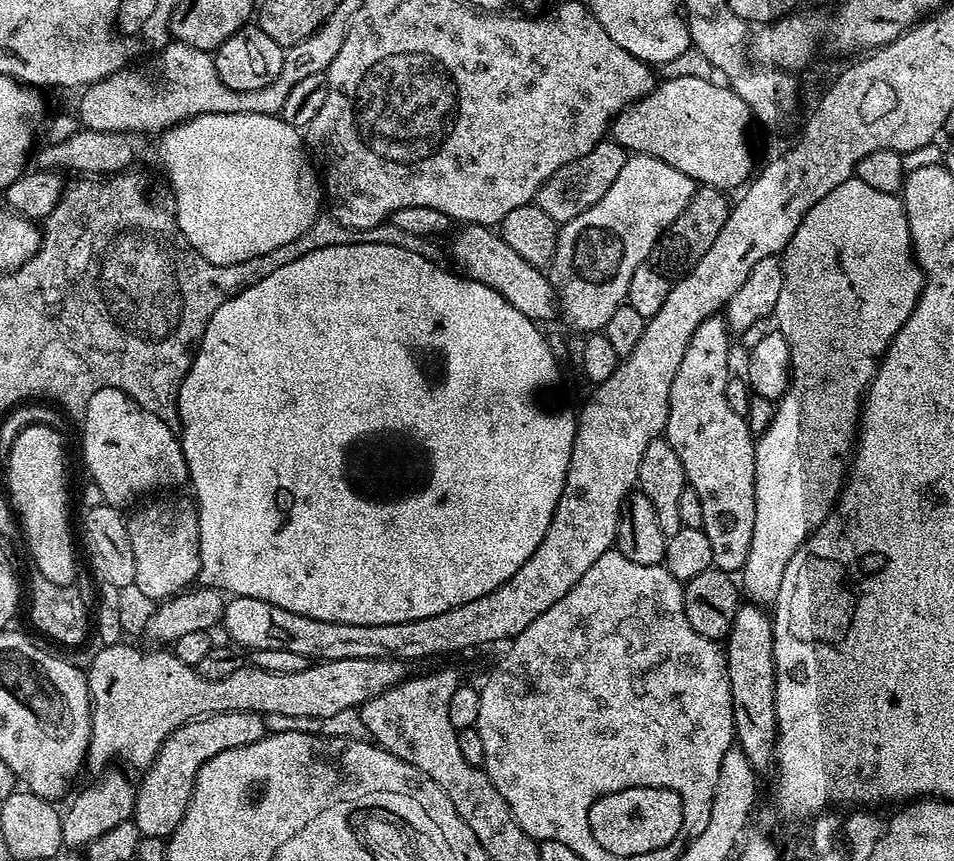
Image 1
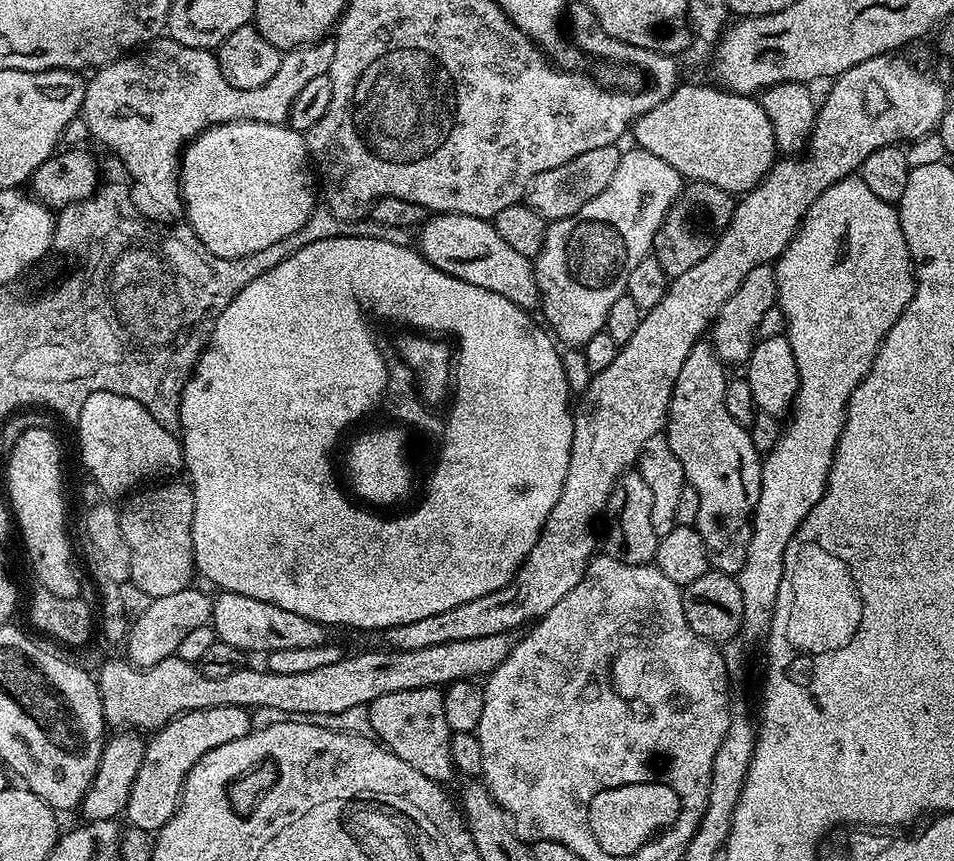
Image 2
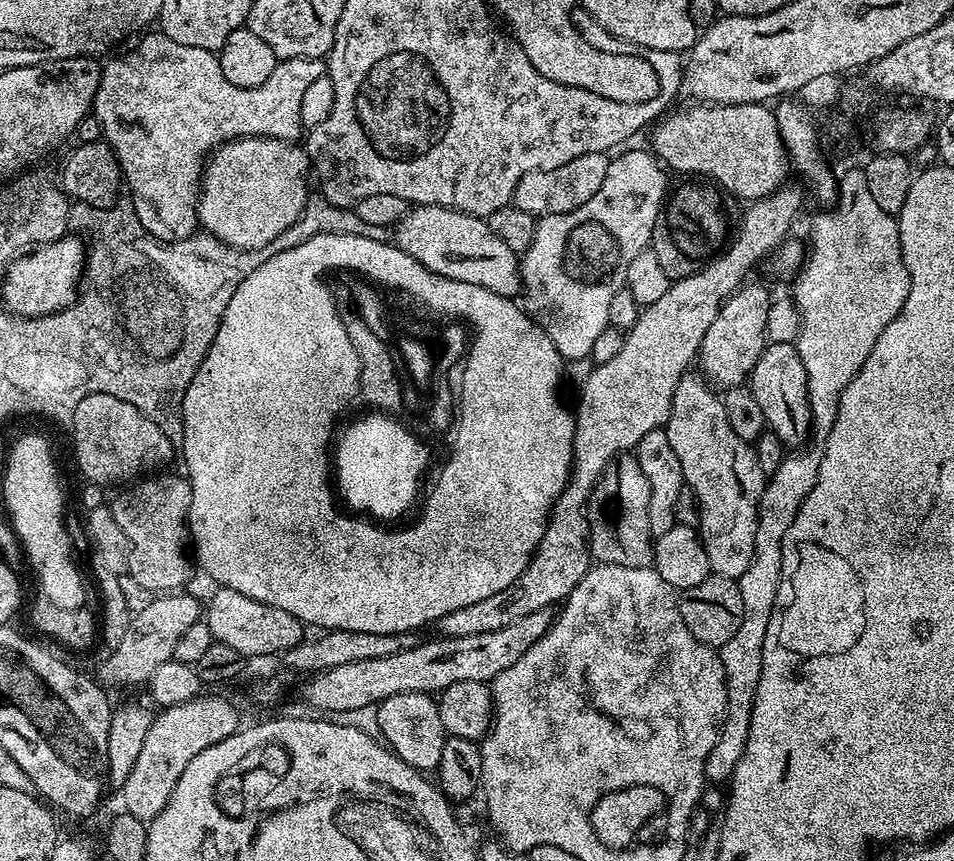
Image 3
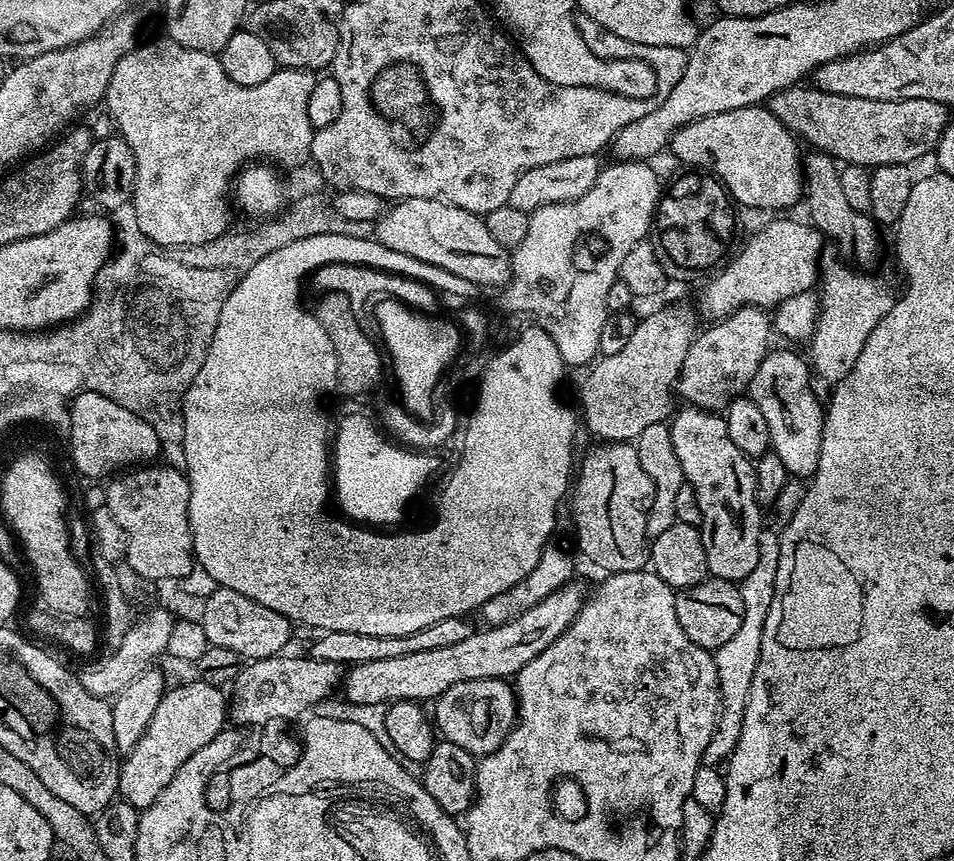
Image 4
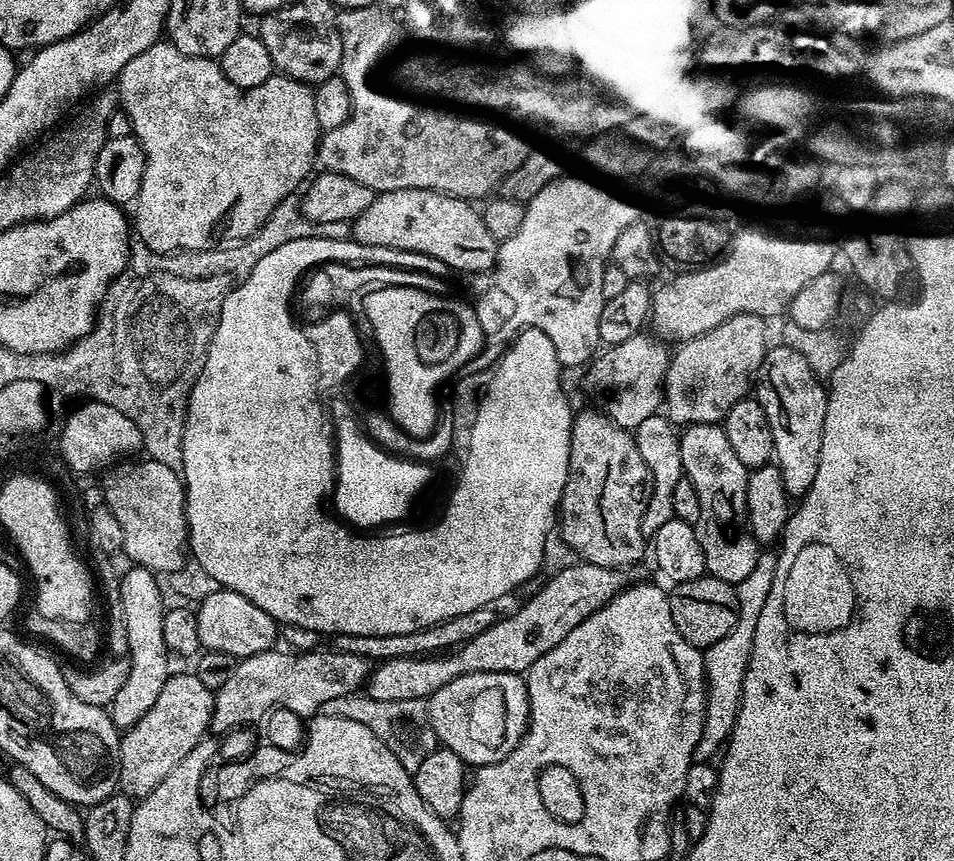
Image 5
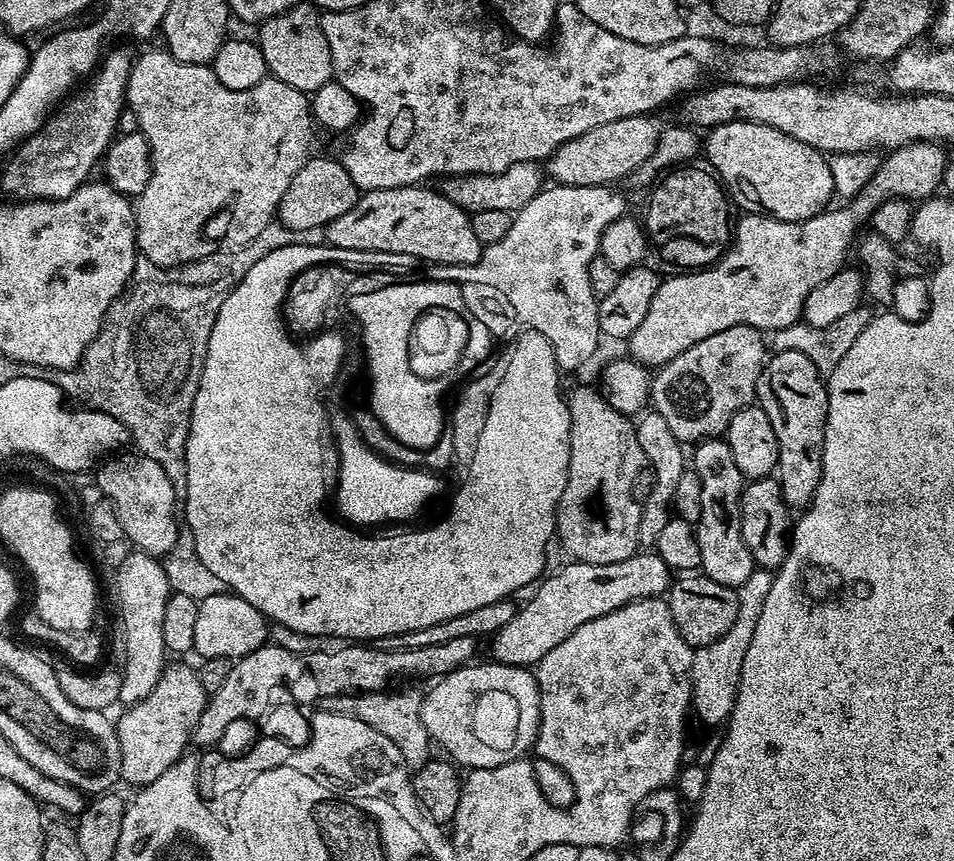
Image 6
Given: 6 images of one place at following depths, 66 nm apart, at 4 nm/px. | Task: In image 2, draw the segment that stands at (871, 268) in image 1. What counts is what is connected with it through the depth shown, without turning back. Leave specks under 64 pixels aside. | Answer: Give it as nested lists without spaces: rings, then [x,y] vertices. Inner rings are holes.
[[[853,174],[846,177],[845,180],[840,180],[837,184],[831,184],[830,187],[813,202],[808,213],[804,215],[800,231],[794,244],[795,246],[789,246],[789,248],[784,251],[783,256],[775,261],[774,267],[776,269],[778,307],[780,311],[784,313],[784,327],[788,341],[790,342],[790,350],[794,350],[794,362],[798,362],[798,394],[796,395],[796,403],[792,405],[790,419],[787,421],[789,424],[786,424],[786,427],[781,431],[780,439],[777,440],[775,446],[766,453],[760,465],[760,497],[756,503],[756,510],[752,518],[750,550],[746,554],[746,566],[742,566],[742,570],[738,574],[740,589],[742,590],[744,621],[740,627],[739,637],[728,641],[722,648],[724,661],[728,667],[728,674],[729,677],[732,678],[736,678],[736,676],[740,676],[744,672],[744,663],[748,660],[747,654],[744,653],[744,644],[756,644],[759,640],[761,643],[772,628],[774,610],[778,602],[778,586],[782,586],[784,551],[790,542],[790,538],[794,538],[798,526],[807,518],[810,514],[810,510],[814,510],[814,506],[822,498],[822,494],[826,490],[828,475],[832,469],[832,459],[834,458],[836,447],[838,446],[838,438],[844,429],[844,420],[848,417],[848,399],[850,398],[850,394],[863,382],[865,374],[870,370],[870,366],[878,354],[881,342],[883,342],[886,338],[886,334],[890,330],[890,326],[894,326],[894,322],[898,322],[898,318],[902,318],[902,314],[906,310],[906,306],[910,302],[910,298],[916,289],[916,273],[912,270],[912,259],[908,253],[906,238],[902,234],[900,213],[893,205],[882,202],[882,198],[877,198],[870,190],[870,186],[866,186],[866,182],[860,180],[859,175]]]

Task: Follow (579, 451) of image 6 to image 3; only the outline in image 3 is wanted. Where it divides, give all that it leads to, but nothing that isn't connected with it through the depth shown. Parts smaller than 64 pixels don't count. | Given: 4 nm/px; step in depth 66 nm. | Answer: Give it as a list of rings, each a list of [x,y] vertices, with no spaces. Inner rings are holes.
[[[625,454],[612,461],[600,476],[596,489],[588,500],[588,550],[596,564],[646,568],[652,563],[654,537],[650,534],[650,482],[642,474],[635,455]]]

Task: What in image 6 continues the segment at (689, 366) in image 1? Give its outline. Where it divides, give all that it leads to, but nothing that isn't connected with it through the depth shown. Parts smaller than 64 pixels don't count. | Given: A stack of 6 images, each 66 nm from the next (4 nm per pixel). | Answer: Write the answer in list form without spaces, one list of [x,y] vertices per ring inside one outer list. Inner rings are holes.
[[[727,439],[702,440],[693,448],[696,449],[690,452],[690,468],[702,482],[702,510],[694,522],[700,555],[699,571],[714,582],[722,582],[722,586],[738,589],[754,570],[752,555],[750,550],[746,550],[746,542],[742,538],[740,517],[746,481],[734,462],[734,454],[730,454]]]

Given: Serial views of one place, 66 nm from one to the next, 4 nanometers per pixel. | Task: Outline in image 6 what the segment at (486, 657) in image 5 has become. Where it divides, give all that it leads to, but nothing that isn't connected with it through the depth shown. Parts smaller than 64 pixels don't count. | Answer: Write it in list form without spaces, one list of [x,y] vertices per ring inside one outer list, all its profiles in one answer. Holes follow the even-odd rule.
[[[652,550],[637,551],[635,556],[622,558],[622,562],[568,562],[556,572],[545,575],[535,585],[536,593],[517,607],[514,618],[491,636],[491,659],[498,664],[519,668],[535,666],[546,654],[550,654],[550,650],[554,650],[554,646],[558,646],[558,642],[570,638],[578,626],[594,618],[602,618],[602,614],[610,614],[610,610],[618,610],[630,602],[651,596],[663,597],[673,579],[672,569]]]

